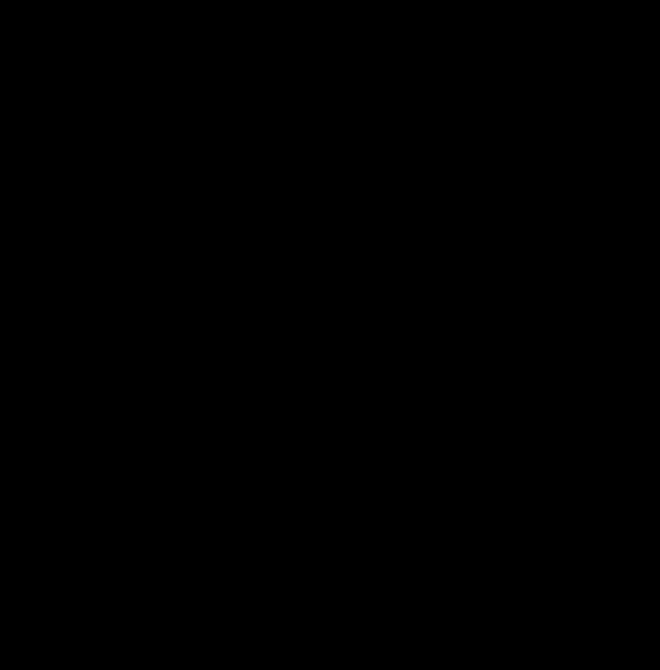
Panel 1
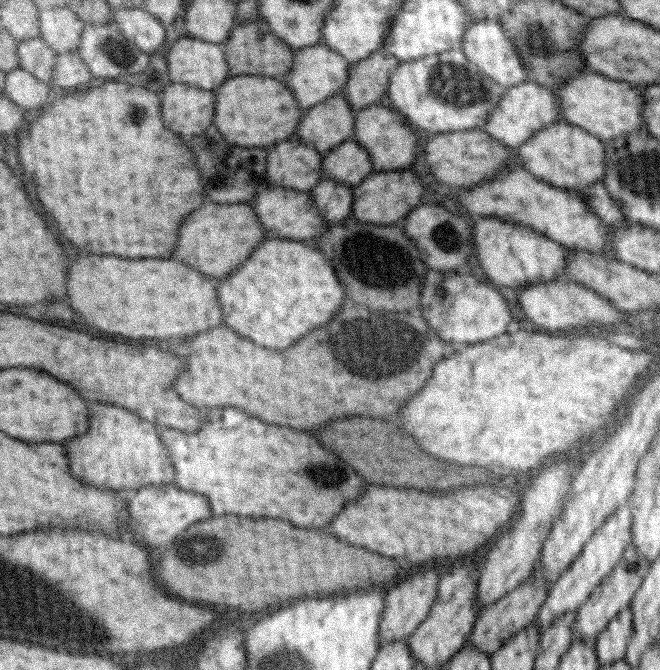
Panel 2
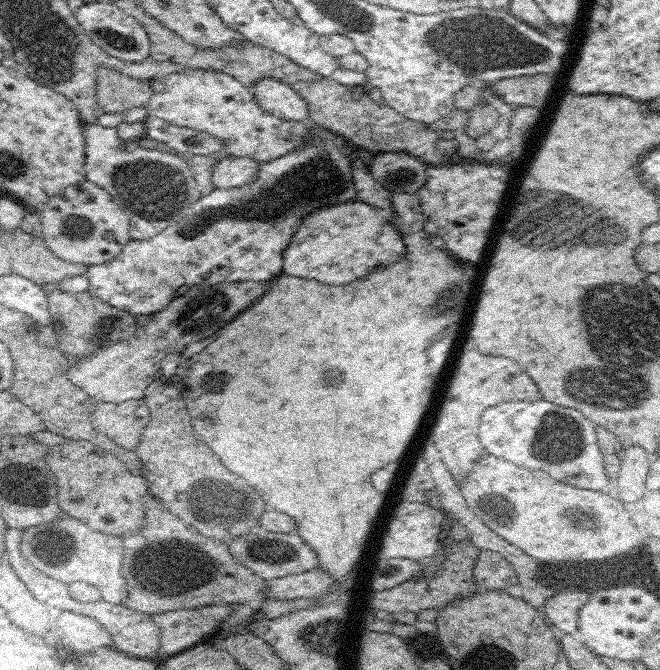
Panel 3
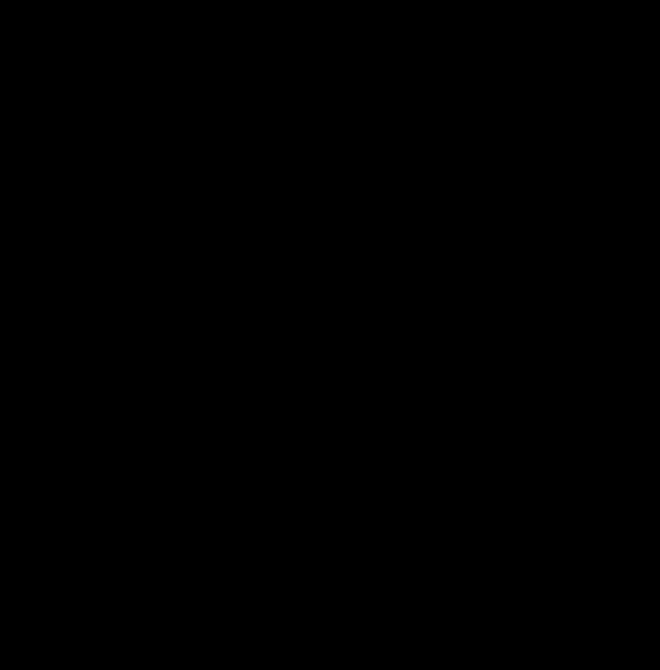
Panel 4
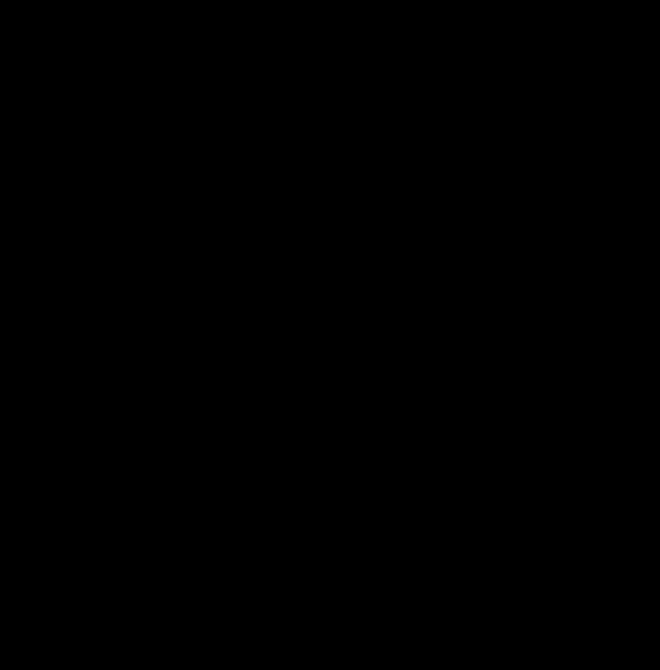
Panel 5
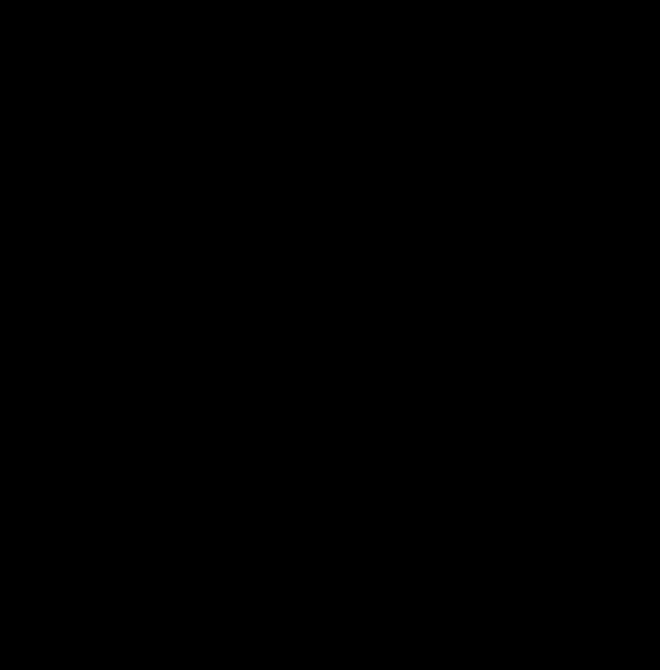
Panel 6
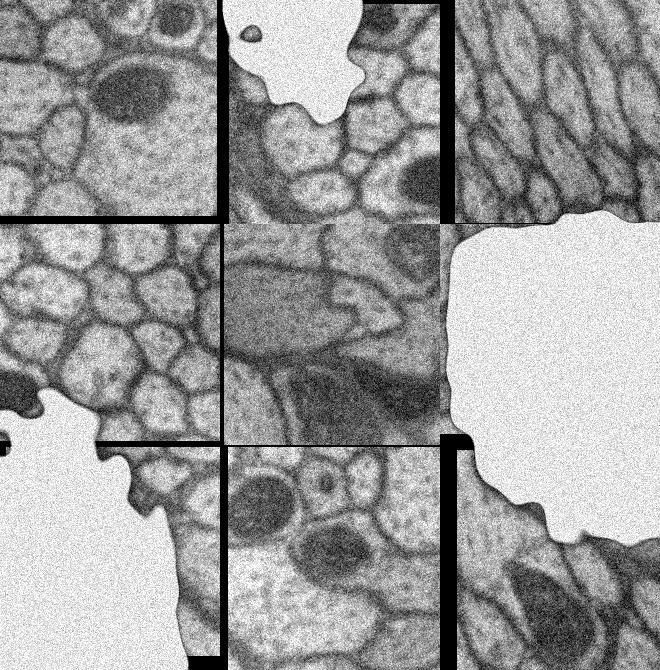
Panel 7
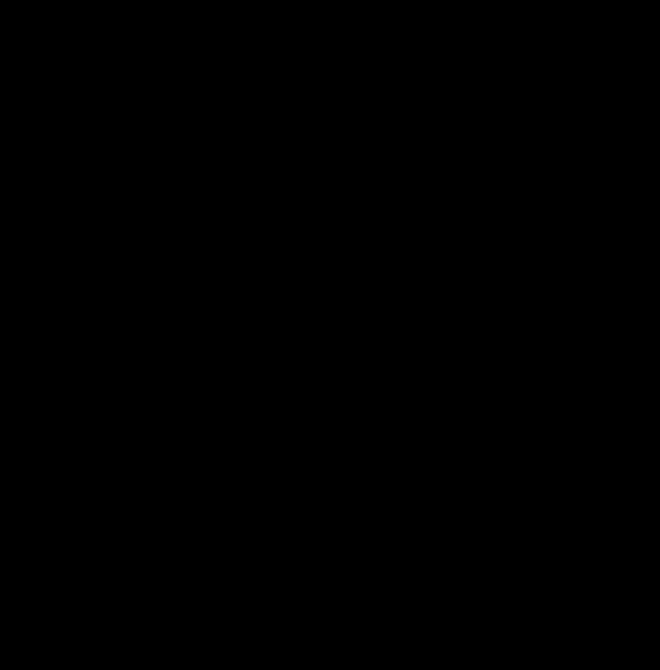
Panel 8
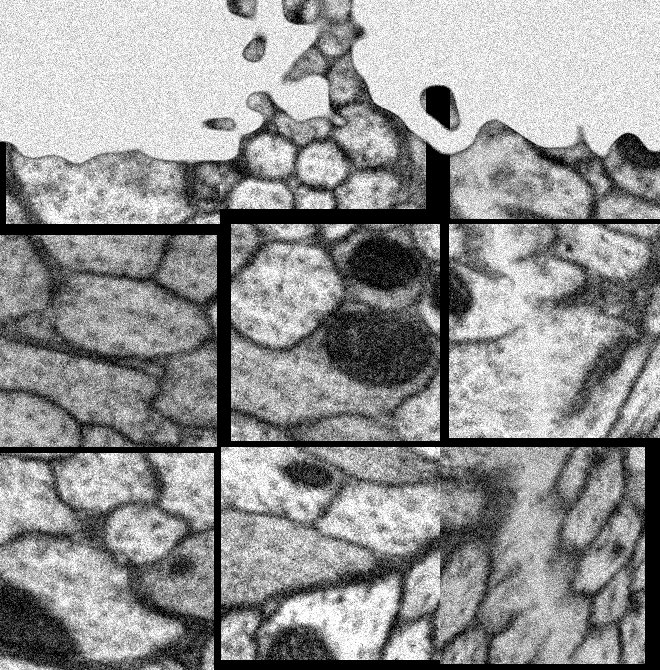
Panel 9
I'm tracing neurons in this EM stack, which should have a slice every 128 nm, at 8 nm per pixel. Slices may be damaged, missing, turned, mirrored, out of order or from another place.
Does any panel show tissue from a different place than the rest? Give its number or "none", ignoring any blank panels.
3

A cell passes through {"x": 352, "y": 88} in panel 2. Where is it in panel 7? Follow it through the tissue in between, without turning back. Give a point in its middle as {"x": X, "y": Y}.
{"x": 110, "y": 296}

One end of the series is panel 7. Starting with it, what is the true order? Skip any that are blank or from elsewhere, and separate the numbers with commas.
7, 9, 2

